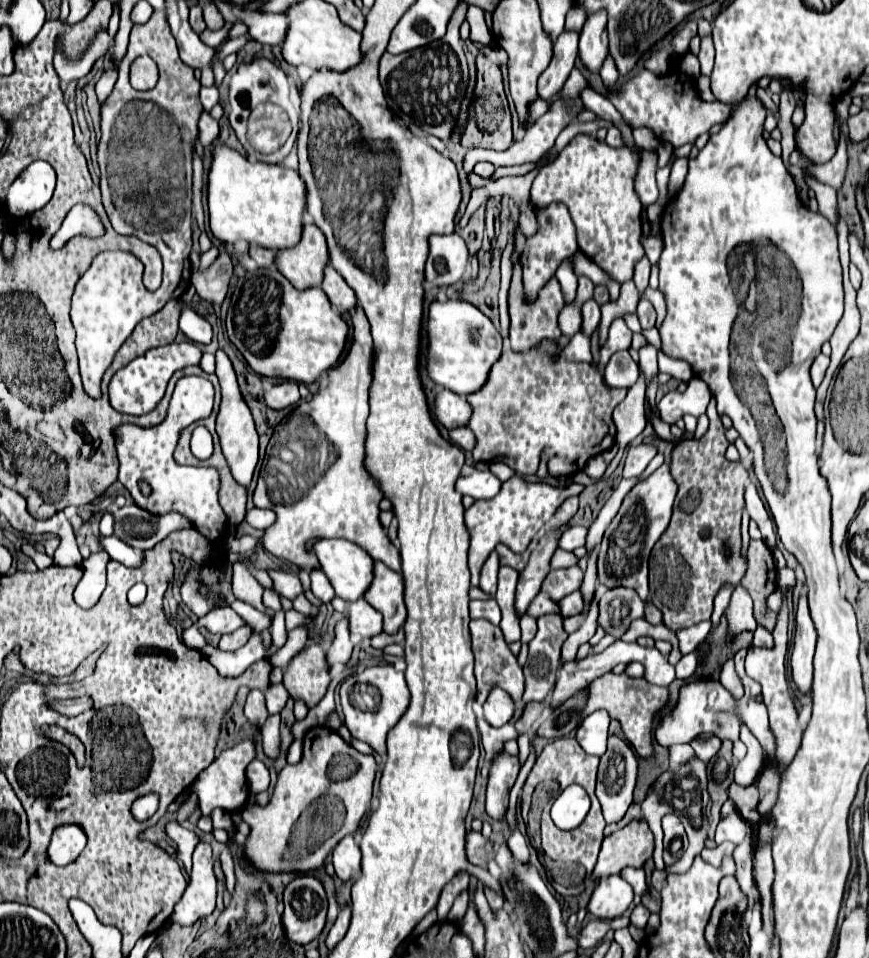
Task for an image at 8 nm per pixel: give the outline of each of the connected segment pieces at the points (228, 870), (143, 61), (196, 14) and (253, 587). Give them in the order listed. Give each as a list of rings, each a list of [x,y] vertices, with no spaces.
[[[228,843],[228,845],[226,845],[226,849],[222,851],[220,861],[222,861],[222,871],[224,871],[224,875],[226,875],[226,889],[228,889],[230,893],[234,893],[234,883],[236,883],[236,877],[234,877],[234,857],[232,857],[230,843]]]
[[[138,57],[130,67],[130,85],[138,91],[154,89],[158,83],[158,65],[150,57]]]
[[[190,7],[190,25],[196,33],[204,31],[206,25],[204,25],[204,19],[202,19],[202,9],[200,7]]]
[[[234,563],[234,579],[232,579],[232,589],[236,599],[254,605],[260,611],[266,611],[268,615],[274,615],[270,609],[264,609],[262,605],[262,585],[254,579],[254,575],[250,573],[248,565],[244,563]]]

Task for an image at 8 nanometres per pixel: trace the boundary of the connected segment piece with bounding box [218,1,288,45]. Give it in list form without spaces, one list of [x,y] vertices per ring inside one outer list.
[[[218,3],[220,11],[224,13],[226,21],[232,21],[232,13],[236,15],[238,21],[246,23],[248,33],[252,39],[256,39],[262,45],[282,45],[284,33],[288,31],[288,17],[286,15],[276,15],[276,13],[260,13],[260,11],[248,11],[240,9],[228,3]]]

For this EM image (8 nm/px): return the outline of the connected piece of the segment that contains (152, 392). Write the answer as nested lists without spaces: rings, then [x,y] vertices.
[[[192,341],[170,343],[164,347],[150,349],[146,355],[130,361],[124,369],[120,369],[112,377],[112,381],[110,381],[110,403],[112,403],[112,407],[120,413],[126,413],[126,415],[150,413],[162,401],[172,373],[182,369],[182,367],[188,367],[188,365],[198,365],[200,357],[202,357],[202,351]]]

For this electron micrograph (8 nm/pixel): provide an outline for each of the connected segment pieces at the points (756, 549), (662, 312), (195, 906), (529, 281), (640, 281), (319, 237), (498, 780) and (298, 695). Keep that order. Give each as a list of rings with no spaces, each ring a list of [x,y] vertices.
[[[750,541],[748,569],[740,585],[744,585],[754,599],[756,621],[772,631],[772,625],[776,623],[776,613],[766,609],[764,599],[776,589],[776,565],[772,559],[772,551],[764,541]]]
[[[648,287],[643,294],[643,297],[646,298],[651,302],[653,305],[656,314],[657,314],[657,319],[656,319],[656,324],[655,327],[657,329],[660,329],[663,320],[666,317],[666,301],[664,299],[663,293],[658,293],[657,290],[654,290],[650,287]]]
[[[199,842],[192,853],[192,873],[184,897],[172,913],[174,923],[194,925],[198,919],[210,915],[216,907],[216,877],[212,871],[212,848]]]
[[[560,203],[546,207],[544,211],[536,211],[538,217],[538,233],[530,239],[526,239],[524,245],[520,245],[516,249],[516,257],[522,257],[522,265],[524,265],[524,291],[528,299],[534,299],[538,289],[542,289],[542,285],[548,281],[548,277],[552,277],[560,265],[562,259],[574,255],[578,251],[578,243],[576,243],[576,227],[574,221],[568,213],[568,209]]]
[[[644,255],[638,263],[636,263],[636,269],[634,269],[634,283],[642,295],[642,291],[648,287],[648,275],[650,275],[650,261],[648,257]]]
[[[310,217],[304,221],[300,245],[296,245],[296,249],[276,251],[276,267],[296,289],[320,287],[328,263],[330,251],[326,237]]]
[[[500,753],[490,763],[488,789],[486,789],[486,811],[492,819],[502,819],[508,809],[508,793],[516,781],[520,761],[516,755]]]
[[[308,641],[304,651],[290,661],[284,673],[284,687],[294,701],[304,701],[306,707],[312,709],[322,701],[330,683],[330,665],[324,649],[318,643]]]

